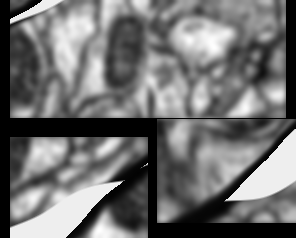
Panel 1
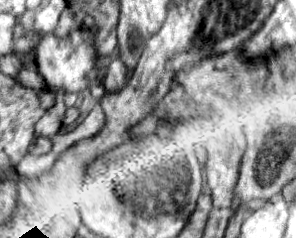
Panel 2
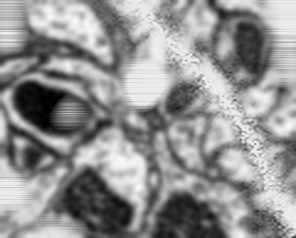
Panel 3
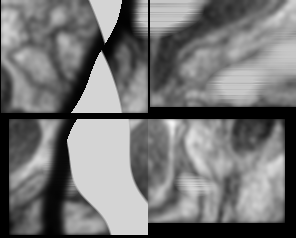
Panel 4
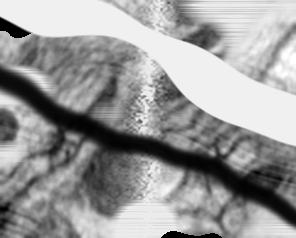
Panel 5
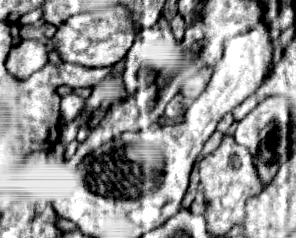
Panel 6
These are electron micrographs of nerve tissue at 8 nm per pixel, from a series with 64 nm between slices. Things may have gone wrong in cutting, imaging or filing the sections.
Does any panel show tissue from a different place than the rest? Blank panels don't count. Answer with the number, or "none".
3

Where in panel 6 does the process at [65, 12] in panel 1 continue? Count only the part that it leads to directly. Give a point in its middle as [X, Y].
[228, 175]

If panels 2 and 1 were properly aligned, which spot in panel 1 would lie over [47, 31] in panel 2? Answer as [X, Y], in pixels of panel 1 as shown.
[186, 3]

